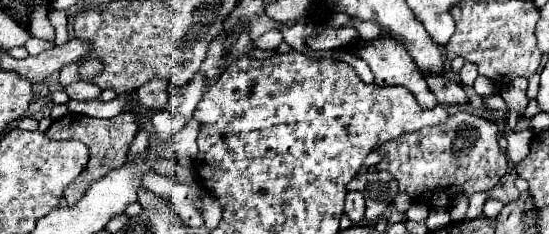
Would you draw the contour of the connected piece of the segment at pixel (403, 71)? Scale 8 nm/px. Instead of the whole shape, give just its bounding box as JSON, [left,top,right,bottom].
[359,39,437,109]

